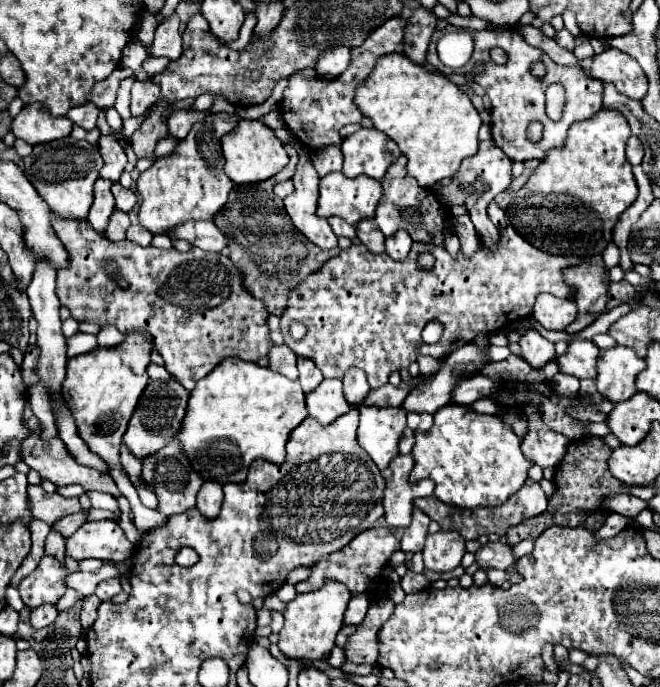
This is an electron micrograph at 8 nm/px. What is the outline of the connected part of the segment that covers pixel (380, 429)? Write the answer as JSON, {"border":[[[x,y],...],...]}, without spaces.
{"border":[[[357,407],[359,427],[357,443],[367,451],[379,469],[385,469],[393,457],[399,455],[397,443],[405,425],[405,411],[401,407]]]}

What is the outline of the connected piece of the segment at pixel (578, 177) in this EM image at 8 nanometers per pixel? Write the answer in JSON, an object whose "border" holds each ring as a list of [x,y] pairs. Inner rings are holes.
{"border":[[[601,109],[593,119],[573,123],[569,127],[567,141],[561,149],[549,151],[541,165],[531,173],[529,181],[513,193],[513,199],[507,207],[507,217],[513,229],[533,247],[565,257],[591,257],[601,255],[607,243],[613,239],[613,227],[619,215],[637,199],[637,181],[631,171],[631,163],[625,157],[625,145],[631,137],[631,129],[617,111]],[[539,199],[543,201],[543,217],[539,217]]]}

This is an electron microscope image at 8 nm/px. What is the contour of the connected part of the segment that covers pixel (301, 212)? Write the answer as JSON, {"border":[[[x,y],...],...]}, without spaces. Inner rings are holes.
{"border":[[[285,125],[275,129],[274,133],[283,143],[293,144],[299,154],[297,171],[295,171],[295,174],[293,175],[295,191],[283,199],[287,215],[291,217],[293,225],[295,225],[295,227],[297,227],[297,229],[299,229],[299,231],[301,231],[301,233],[303,233],[303,235],[309,239],[309,241],[313,241],[317,247],[321,247],[321,249],[333,249],[333,247],[337,247],[337,235],[331,231],[331,227],[329,227],[327,219],[321,219],[321,217],[317,215],[317,187],[319,187],[319,175],[317,175],[315,167],[313,167],[313,165],[311,165],[311,161],[309,161],[306,148],[302,143],[297,141],[297,138],[295,135],[293,135],[293,132],[289,131]]]}

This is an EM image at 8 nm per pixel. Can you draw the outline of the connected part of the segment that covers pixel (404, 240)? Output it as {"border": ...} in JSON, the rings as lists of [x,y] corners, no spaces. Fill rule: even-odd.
{"border":[[[397,231],[393,237],[385,239],[385,247],[387,247],[387,255],[393,261],[403,261],[411,249],[411,237],[407,231]]]}

